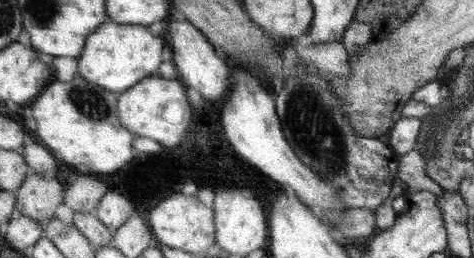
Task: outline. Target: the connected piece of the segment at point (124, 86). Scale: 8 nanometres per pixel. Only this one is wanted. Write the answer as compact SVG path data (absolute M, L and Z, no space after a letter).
M105 21L89 37L81 57L76 58L78 61L76 75L103 89L115 93L127 91L141 80L145 80L147 76L155 75L159 64L163 62L161 53L165 41L157 35L151 35L147 25L121 25L117 22Z

